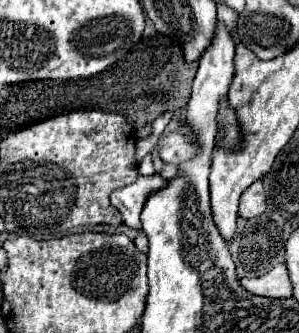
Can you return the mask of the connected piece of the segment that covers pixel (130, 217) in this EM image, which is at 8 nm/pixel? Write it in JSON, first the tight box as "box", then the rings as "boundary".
{"box":[110,174,166,230],"boundary":[[[158,174],[154,176],[138,176],[134,184],[122,186],[110,194],[110,202],[114,208],[120,210],[122,220],[126,226],[140,230],[140,212],[144,208],[146,196],[158,188],[164,188],[166,180]]]}

